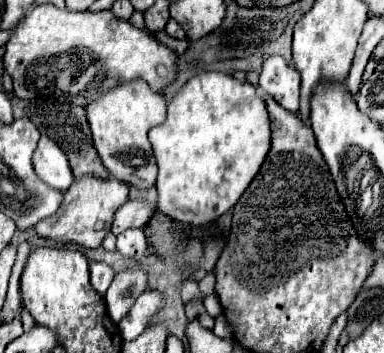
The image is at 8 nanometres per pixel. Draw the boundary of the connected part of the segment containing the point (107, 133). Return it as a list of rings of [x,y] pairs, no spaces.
[[[143,80],[125,82],[105,92],[99,100],[87,106],[87,120],[93,134],[93,144],[103,160],[103,166],[123,184],[135,186],[137,190],[149,190],[157,180],[157,164],[147,140],[147,132],[153,126],[163,124],[167,102],[161,94],[153,92]]]

